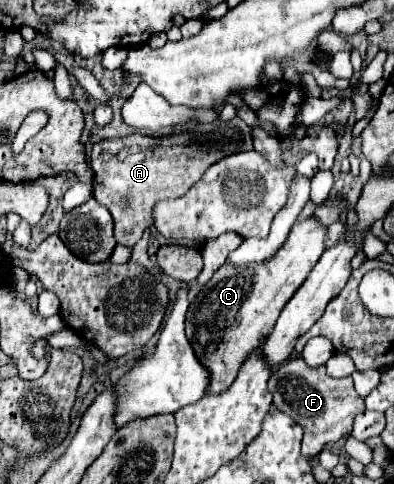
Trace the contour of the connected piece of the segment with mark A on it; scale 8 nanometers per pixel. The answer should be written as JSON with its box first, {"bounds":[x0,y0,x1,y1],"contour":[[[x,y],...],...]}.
{"bounds":[90,116,252,246],"contour":[[[238,116],[202,132],[182,130],[168,136],[128,134],[102,140],[92,146],[90,166],[94,170],[94,198],[114,216],[114,236],[118,244],[134,246],[144,228],[152,226],[152,206],[164,198],[180,198],[202,174],[228,154],[252,150],[250,126]]]}

